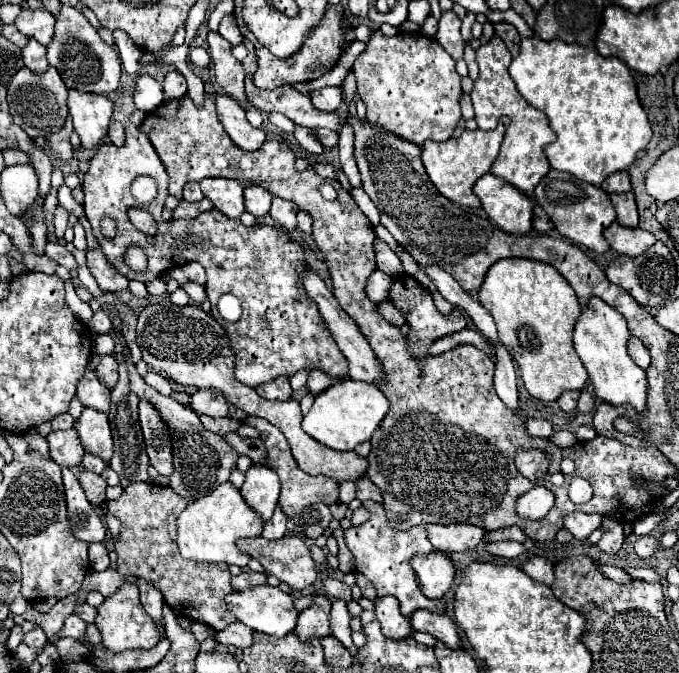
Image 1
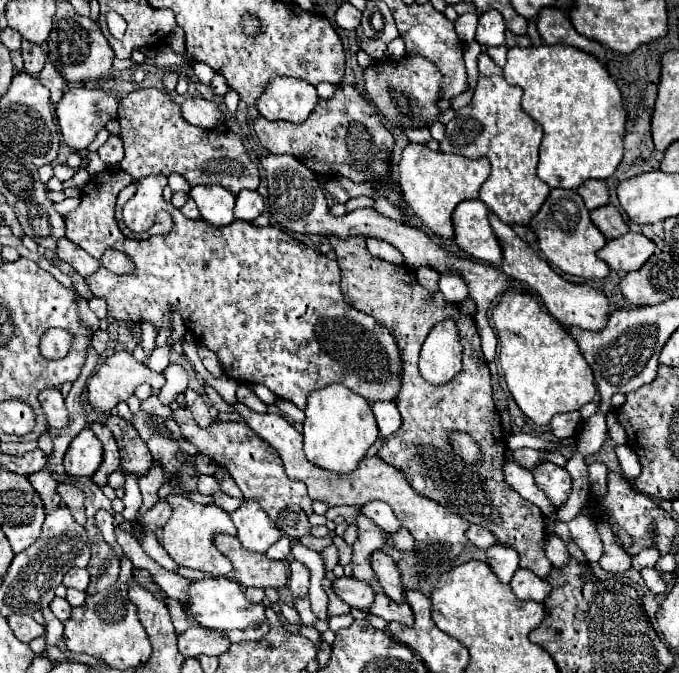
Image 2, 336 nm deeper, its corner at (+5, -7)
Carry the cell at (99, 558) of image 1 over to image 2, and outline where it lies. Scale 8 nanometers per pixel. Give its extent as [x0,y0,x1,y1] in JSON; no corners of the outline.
[62,568,90,590]

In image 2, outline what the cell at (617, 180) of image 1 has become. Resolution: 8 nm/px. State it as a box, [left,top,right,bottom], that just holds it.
[578,180,610,210]

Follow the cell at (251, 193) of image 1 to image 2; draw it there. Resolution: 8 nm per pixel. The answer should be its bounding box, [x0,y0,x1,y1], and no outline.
[234,190,264,222]

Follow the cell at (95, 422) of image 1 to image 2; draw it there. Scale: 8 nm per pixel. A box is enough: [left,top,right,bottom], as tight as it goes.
[64,428,102,476]

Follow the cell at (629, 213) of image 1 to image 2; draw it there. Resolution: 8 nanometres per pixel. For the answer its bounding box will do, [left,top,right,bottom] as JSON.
[590,204,630,240]

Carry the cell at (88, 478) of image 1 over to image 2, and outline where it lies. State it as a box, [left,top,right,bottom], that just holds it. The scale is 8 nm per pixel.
[58,484,86,526]

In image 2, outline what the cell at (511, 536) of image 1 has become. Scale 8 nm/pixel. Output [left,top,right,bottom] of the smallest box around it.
[466,526,498,548]

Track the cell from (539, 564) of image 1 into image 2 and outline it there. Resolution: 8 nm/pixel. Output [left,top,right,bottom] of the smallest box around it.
[510,568,552,602]

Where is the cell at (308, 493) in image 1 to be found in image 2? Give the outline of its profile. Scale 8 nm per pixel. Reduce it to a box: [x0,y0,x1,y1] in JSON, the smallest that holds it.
[174,406,312,522]

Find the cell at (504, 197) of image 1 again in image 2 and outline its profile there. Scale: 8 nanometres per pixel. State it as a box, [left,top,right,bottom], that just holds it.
[454,200,504,266]

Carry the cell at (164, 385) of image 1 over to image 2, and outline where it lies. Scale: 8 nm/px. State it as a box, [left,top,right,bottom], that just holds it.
[158,364,188,406]

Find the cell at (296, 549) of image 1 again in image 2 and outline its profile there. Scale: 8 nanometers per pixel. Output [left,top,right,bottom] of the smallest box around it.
[214,534,288,588]

